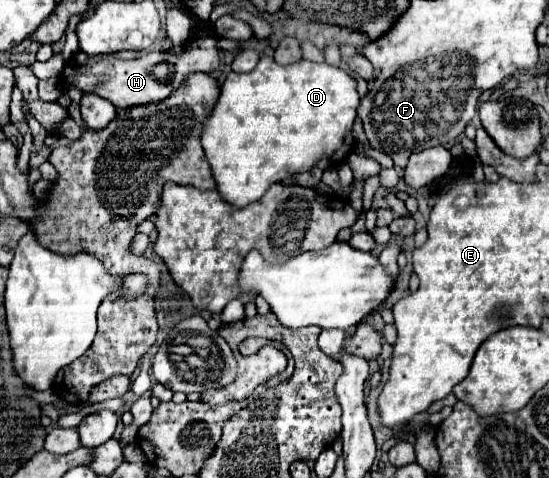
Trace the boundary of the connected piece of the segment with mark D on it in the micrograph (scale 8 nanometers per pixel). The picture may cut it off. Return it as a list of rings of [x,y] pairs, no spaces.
[[[261,56],[255,70],[247,74],[231,72],[221,86],[217,108],[213,110],[209,124],[205,124],[205,136],[201,138],[223,200],[229,200],[229,204],[241,208],[259,200],[275,182],[315,166],[337,164],[353,150],[351,130],[357,118],[357,108],[359,94],[355,78],[327,62],[311,62],[301,58],[289,66],[281,66],[271,56]]]

